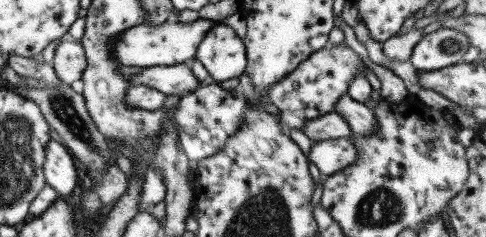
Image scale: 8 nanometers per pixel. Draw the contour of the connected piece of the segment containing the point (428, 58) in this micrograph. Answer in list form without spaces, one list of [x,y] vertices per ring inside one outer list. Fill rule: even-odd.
[[[441,27],[415,43],[409,63],[415,70],[438,70],[459,63],[469,46],[469,38],[463,32]]]

